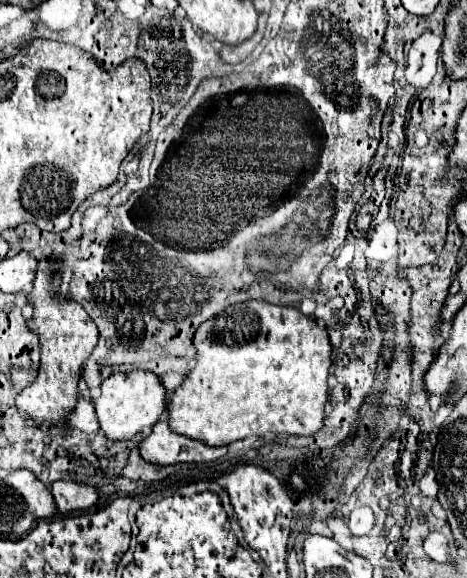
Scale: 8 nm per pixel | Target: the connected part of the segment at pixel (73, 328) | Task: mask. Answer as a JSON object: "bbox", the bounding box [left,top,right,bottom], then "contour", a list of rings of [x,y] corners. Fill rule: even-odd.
{"bbox":[16,263,98,431],"contour":[[[40,263],[34,291],[28,295],[32,305],[36,307],[34,317],[28,319],[28,329],[40,337],[40,369],[38,377],[30,387],[18,393],[16,407],[30,419],[38,423],[38,427],[58,427],[68,431],[68,417],[76,407],[78,401],[78,381],[80,381],[80,369],[92,355],[96,343],[98,343],[98,329],[94,321],[76,305],[74,301],[68,301],[66,297],[54,297],[52,295],[52,263]]]}

